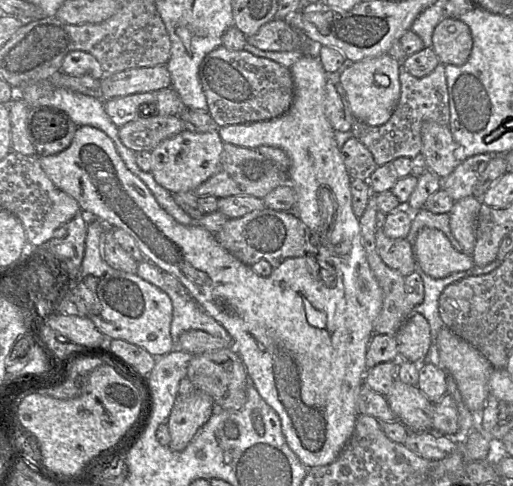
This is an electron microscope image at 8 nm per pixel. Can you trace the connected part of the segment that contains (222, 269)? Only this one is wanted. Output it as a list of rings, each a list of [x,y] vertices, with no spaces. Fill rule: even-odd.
[[[304,54],[291,66],[289,70],[292,74],[294,83],[294,98],[291,107],[286,113],[267,121],[228,125],[218,128],[219,136],[223,143],[229,143],[250,149],[256,149],[260,146],[278,147],[284,150],[290,159],[290,167],[287,174],[289,184],[296,194],[296,203],[292,212],[311,231],[313,246],[316,242],[317,251],[314,254],[306,254],[301,257],[285,259],[277,268],[273,269],[272,273],[268,277],[262,277],[256,274],[251,266],[244,264],[224,249],[217,242],[214,234],[207,231],[198,223],[194,222],[192,225],[182,225],[170,216],[164,209],[162,209],[146,184],[135,174],[131,173],[126,167],[117,152],[114,142],[100,129],[88,125],[79,126],[77,127],[74,138],[67,149],[55,155],[38,156],[38,160],[43,171],[54,185],[73,197],[78,202],[81,211],[84,212],[90,220],[99,219],[108,227],[120,228],[130,234],[134,238],[145,259],[157,266],[162,272],[170,273],[178,278],[200,307],[226,329],[232,338],[231,347],[233,347],[240,356],[245,366],[249,381],[255,386],[256,390],[265,402],[278,414],[281,420],[282,432],[289,448],[296,454],[305,466],[312,468],[328,465],[334,462],[352,436],[358,416],[357,399],[362,383],[364,383],[364,376],[368,370],[366,367],[366,352],[368,344],[374,334],[375,321],[382,309],[383,294],[367,260],[359,218],[356,217],[352,209],[352,195],[350,188],[351,177],[344,165],[340,149],[337,147],[334,138],[335,130],[332,128],[324,113],[327,73],[324,70],[319,57],[312,54]],[[310,257],[313,257],[317,262],[319,267],[318,277],[314,277],[309,270],[308,259],[310,259]]]

